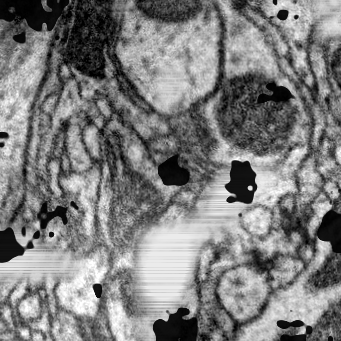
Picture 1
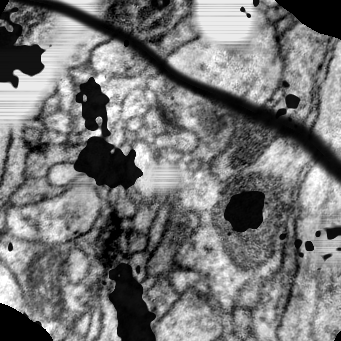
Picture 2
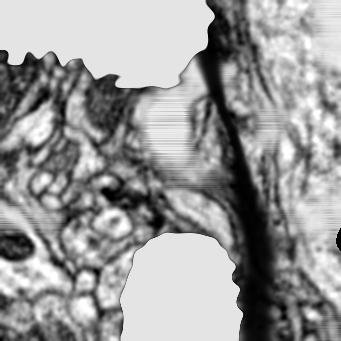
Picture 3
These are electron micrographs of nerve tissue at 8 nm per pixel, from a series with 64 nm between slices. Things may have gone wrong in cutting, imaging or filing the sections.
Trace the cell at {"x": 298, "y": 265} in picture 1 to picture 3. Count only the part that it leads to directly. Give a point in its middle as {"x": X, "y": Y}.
{"x": 87, "y": 280}

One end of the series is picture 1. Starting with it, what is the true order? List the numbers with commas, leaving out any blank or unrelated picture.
1, 3, 2

